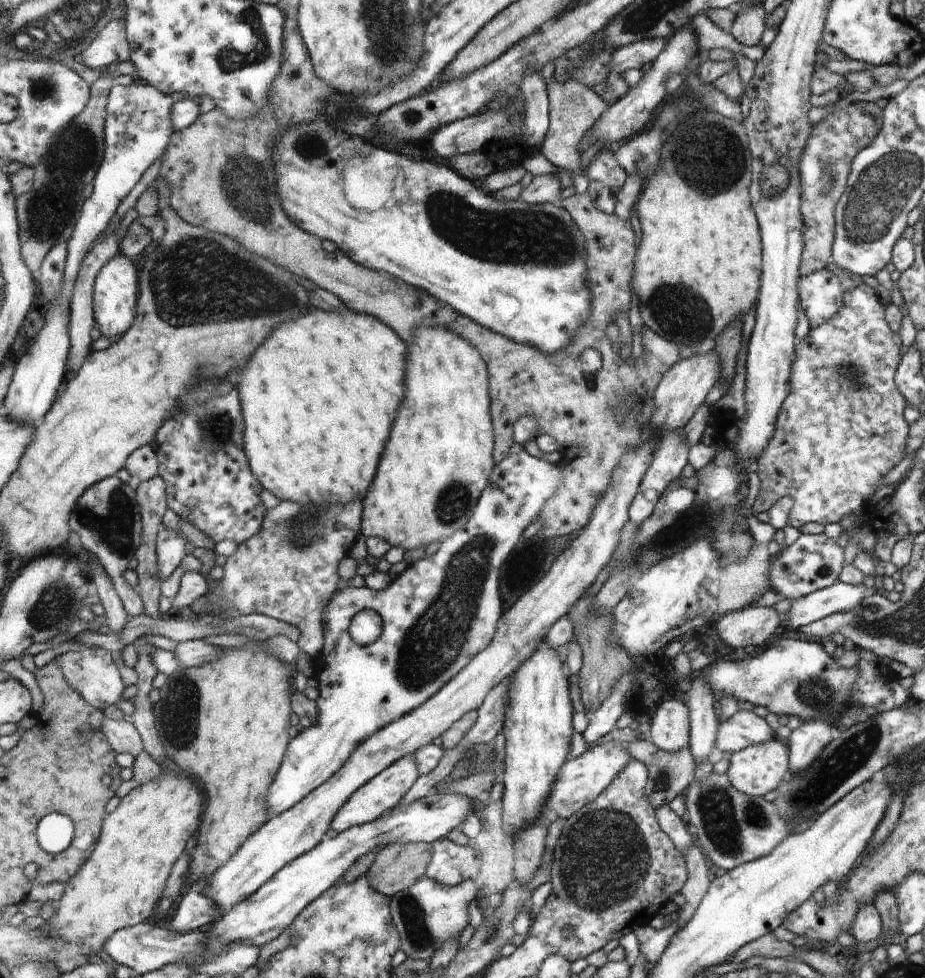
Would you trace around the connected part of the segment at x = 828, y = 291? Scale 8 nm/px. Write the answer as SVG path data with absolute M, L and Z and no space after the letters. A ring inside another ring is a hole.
M827 268L803 276L799 283L799 304L811 328L824 324L838 314L844 294L841 281L841 276L836 276Z

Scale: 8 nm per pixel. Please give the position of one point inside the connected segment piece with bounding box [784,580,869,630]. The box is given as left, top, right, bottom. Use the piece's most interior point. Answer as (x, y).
(840, 597)

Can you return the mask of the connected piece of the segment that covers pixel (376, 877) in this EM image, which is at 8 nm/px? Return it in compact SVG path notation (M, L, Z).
M432 843L398 844L384 846L368 868L372 888L386 896L406 891L426 874L432 858Z

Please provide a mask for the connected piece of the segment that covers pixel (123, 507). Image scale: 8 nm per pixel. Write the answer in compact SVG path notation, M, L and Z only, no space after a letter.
M117 475L104 478L80 498L70 518L72 532L80 535L82 546L92 554L98 554L98 558L108 568L120 593L120 598L124 602L124 608L128 610L131 617L146 614L141 593L134 590L124 577L124 571L129 568L130 561L136 556L143 543L144 524L138 500L138 488L141 483L140 479L133 478L130 482L123 482Z

